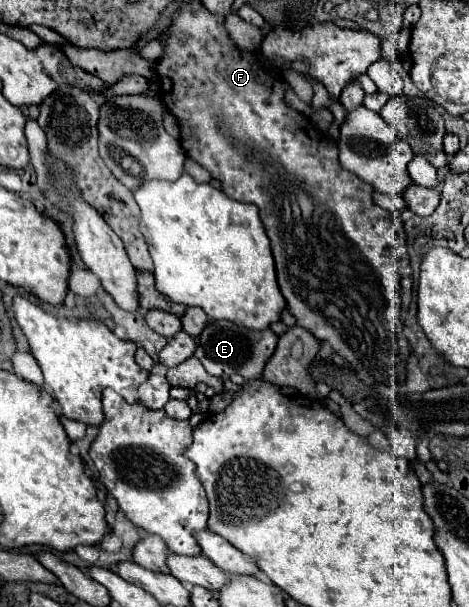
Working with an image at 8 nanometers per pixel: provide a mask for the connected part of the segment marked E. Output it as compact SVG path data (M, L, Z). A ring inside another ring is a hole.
M213 321L201 333L195 357L203 363L209 375L225 377L225 375L239 373L245 379L257 379L263 375L263 367L269 361L269 357L275 353L275 347L277 347L277 335L271 329L251 331L229 321Z

